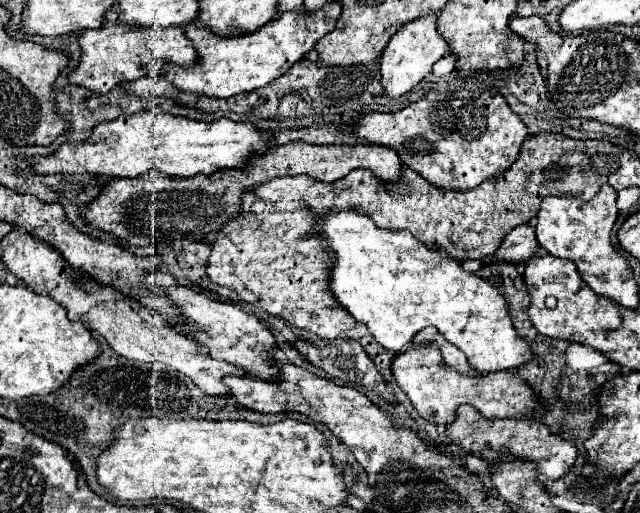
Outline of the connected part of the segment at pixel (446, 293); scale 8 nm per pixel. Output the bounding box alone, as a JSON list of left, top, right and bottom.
[315,210,535,372]

